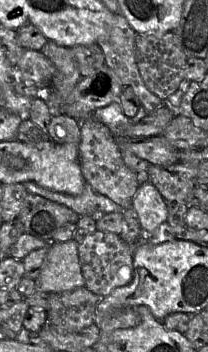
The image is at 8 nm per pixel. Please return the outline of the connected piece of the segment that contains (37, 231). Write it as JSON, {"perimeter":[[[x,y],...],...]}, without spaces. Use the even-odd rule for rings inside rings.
{"perimeter":[[[28,193],[18,218],[24,225],[24,232],[51,242],[53,234],[67,223],[76,224],[80,216],[65,205],[48,200],[40,195]]]}

